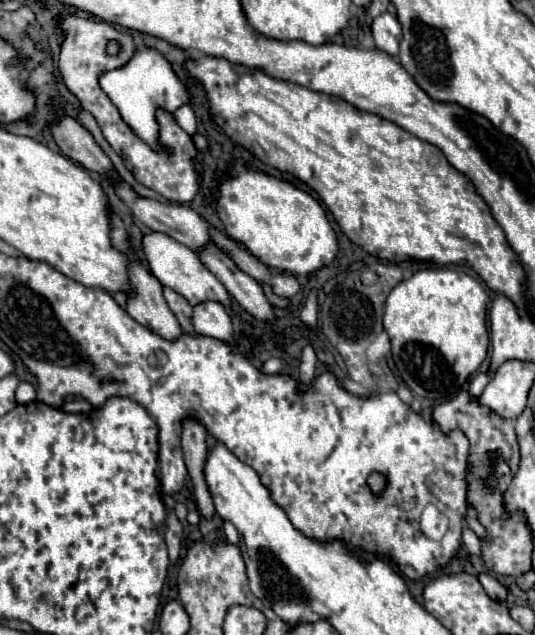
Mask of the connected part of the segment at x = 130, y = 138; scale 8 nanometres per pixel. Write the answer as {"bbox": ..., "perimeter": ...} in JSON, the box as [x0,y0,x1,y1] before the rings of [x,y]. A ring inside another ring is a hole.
{"bbox":[60,16,200,204],"perimeter":[[[62,16],[62,24],[60,28],[66,32],[62,50],[60,50],[60,74],[68,86],[68,90],[72,94],[78,96],[78,100],[82,102],[82,108],[88,110],[98,126],[102,128],[104,138],[108,140],[108,144],[116,150],[116,154],[124,160],[124,166],[134,174],[134,178],[144,184],[146,188],[158,192],[160,196],[164,196],[166,200],[174,202],[174,204],[190,204],[192,198],[200,192],[200,184],[198,184],[198,174],[194,170],[192,164],[192,156],[196,156],[196,146],[192,142],[192,138],[176,124],[176,120],[172,118],[172,114],[158,110],[158,124],[160,124],[160,140],[162,144],[168,146],[166,152],[154,152],[144,140],[140,140],[122,120],[118,108],[110,102],[110,98],[102,92],[98,78],[102,72],[106,70],[114,70],[124,66],[130,56],[134,54],[136,46],[132,42],[130,34],[118,32],[114,30],[110,24],[106,22],[92,22],[88,18],[78,18],[78,16]],[[110,40],[120,42],[120,50],[116,56],[108,56],[106,54],[106,46]]]}

